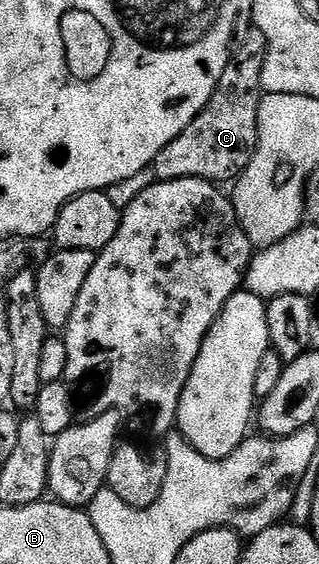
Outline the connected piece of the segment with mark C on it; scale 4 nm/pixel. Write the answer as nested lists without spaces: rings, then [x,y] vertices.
[[[255,29],[249,30],[240,46],[231,52],[226,73],[222,73],[202,113],[198,113],[198,117],[194,117],[194,121],[186,125],[184,132],[174,141],[170,141],[170,145],[166,145],[162,153],[158,153],[154,164],[157,180],[207,179],[209,183],[225,185],[224,183],[231,184],[240,178],[240,174],[250,165],[258,145],[258,109],[262,98],[262,69],[266,65],[267,52],[268,46],[264,34]]]

